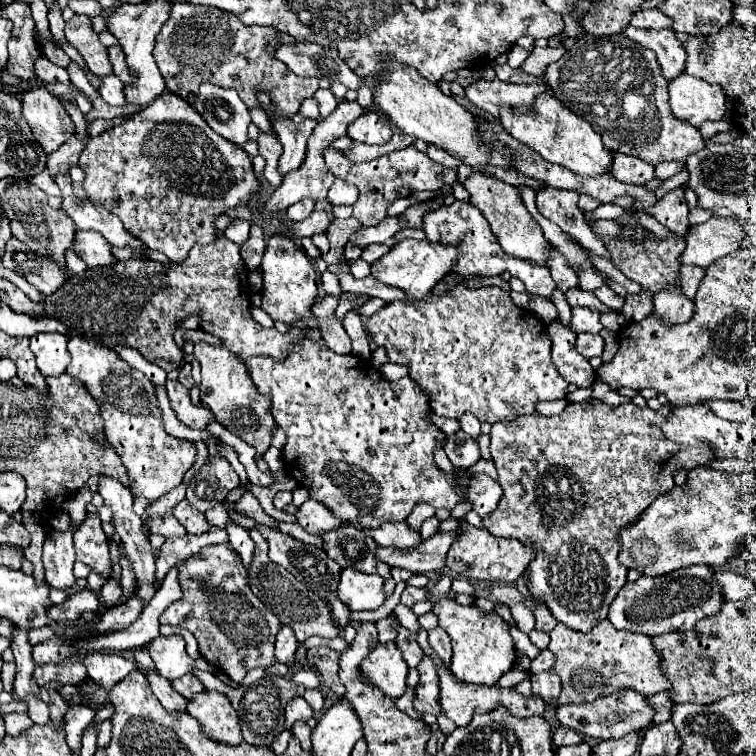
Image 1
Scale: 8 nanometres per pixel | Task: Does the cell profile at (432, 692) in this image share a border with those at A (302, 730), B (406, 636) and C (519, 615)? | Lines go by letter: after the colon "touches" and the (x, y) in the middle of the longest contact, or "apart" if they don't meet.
A: apart
B: touches (419, 661)
C: apart

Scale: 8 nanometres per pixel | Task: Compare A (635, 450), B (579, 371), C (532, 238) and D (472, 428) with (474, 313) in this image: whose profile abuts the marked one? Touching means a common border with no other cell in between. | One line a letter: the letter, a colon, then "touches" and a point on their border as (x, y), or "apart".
A: touches (513, 417)
B: touches (551, 357)
C: apart
D: touches (471, 414)

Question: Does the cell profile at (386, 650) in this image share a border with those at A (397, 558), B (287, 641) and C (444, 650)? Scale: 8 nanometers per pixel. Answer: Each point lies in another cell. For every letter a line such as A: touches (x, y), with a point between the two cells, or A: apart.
A: apart
B: apart
C: apart

